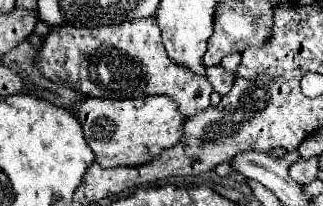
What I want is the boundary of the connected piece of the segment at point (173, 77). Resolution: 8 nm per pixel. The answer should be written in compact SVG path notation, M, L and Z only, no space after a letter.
M152 17L120 25L58 27L46 37L36 67L54 83L66 85L88 97L136 99L144 95L168 95L184 119L210 107L212 85L188 69L172 63L162 45L160 29Z

